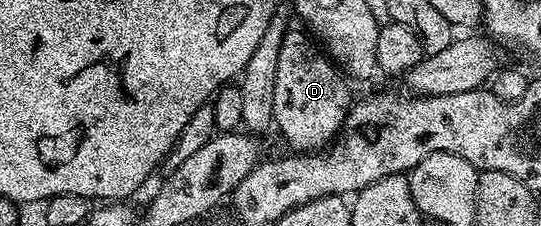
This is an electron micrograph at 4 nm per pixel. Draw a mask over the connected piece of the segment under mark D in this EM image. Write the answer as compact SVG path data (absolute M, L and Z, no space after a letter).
M292 27L282 39L282 51L278 51L272 116L275 132L284 136L289 150L298 153L320 151L331 145L344 128L348 111L354 104L345 74L325 56L321 46L307 32L304 33Z

